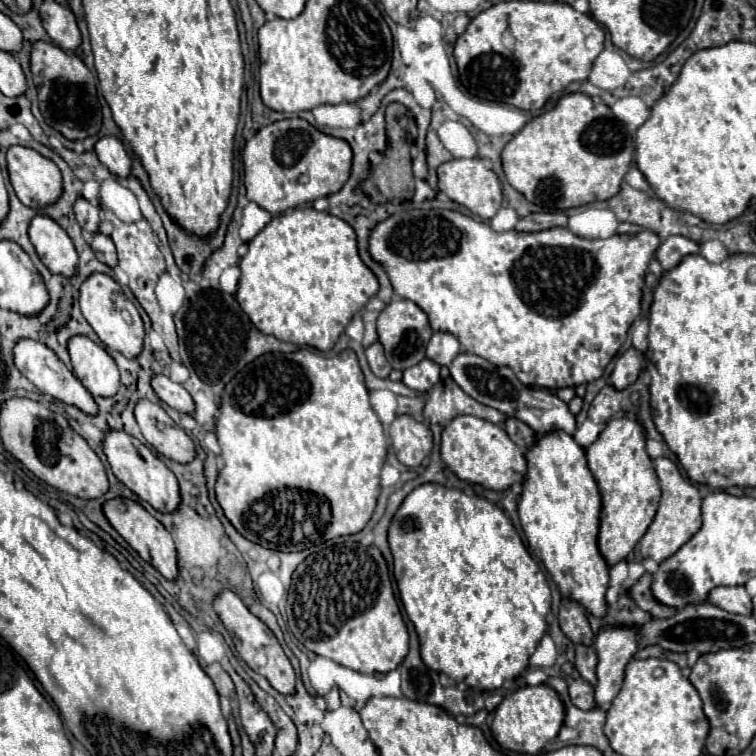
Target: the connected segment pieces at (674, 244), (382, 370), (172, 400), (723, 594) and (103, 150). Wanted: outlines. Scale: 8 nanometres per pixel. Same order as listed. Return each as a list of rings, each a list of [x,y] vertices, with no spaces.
[[[673,235],[659,245],[659,249],[655,251],[655,259],[661,263],[663,269],[673,269],[685,255],[691,253],[697,253],[697,243],[687,237]]]
[[[373,343],[367,351],[367,361],[369,361],[369,367],[371,371],[377,375],[377,377],[389,377],[391,373],[391,365],[387,363],[385,355],[383,355],[383,345],[381,343]]]
[[[153,375],[153,391],[157,393],[157,397],[167,403],[169,407],[177,409],[177,411],[183,411],[183,413],[193,413],[195,405],[193,405],[193,399],[191,395],[185,391],[183,385],[171,381],[169,377],[165,375]]]
[[[717,587],[709,593],[707,603],[713,603],[737,615],[753,613],[753,601],[751,601],[751,595],[745,591],[745,587]]]
[[[101,137],[95,143],[95,153],[99,161],[115,175],[115,177],[127,177],[131,173],[131,161],[127,157],[127,151],[123,143],[117,137]]]

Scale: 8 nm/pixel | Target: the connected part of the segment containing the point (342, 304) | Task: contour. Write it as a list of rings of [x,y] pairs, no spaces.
[[[297,207],[275,215],[249,243],[247,253],[239,261],[241,279],[235,299],[247,313],[251,323],[265,335],[295,345],[309,345],[319,351],[331,351],[353,313],[361,311],[377,293],[377,277],[365,267],[357,253],[355,231],[349,223],[331,213],[315,211],[313,207]]]

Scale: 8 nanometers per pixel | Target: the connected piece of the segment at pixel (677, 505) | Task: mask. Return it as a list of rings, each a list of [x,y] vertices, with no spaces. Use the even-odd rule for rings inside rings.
[[[665,457],[655,459],[655,471],[661,485],[661,501],[653,523],[639,541],[639,553],[643,557],[651,557],[657,563],[661,563],[663,559],[677,553],[701,529],[701,495],[695,485],[683,479],[683,475],[679,473],[677,465],[671,459]]]

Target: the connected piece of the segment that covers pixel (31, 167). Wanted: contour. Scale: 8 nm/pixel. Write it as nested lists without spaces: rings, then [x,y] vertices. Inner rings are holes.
[[[9,147],[7,173],[15,195],[27,207],[45,209],[61,195],[63,187],[57,165],[31,147]]]

